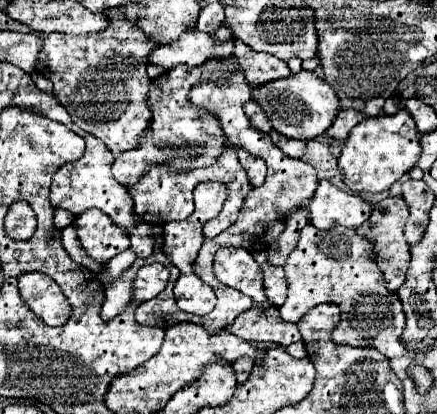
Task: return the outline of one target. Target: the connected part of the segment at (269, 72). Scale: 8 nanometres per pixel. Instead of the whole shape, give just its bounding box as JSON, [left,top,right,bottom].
[234,39,290,87]

